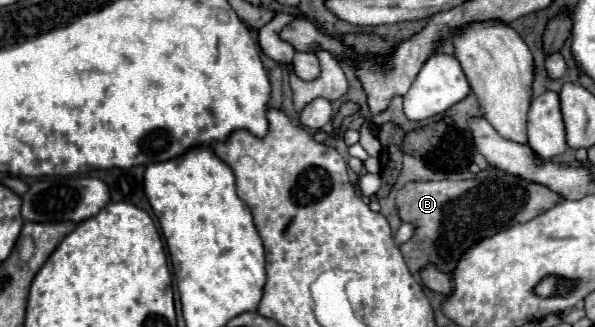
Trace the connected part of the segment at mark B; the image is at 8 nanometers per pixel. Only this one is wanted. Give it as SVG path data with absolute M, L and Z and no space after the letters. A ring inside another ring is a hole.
M512 175L498 179L466 179L466 181L432 181L432 183L408 183L396 195L402 221L416 225L416 233L406 241L400 251L412 273L424 265L434 263L438 269L452 273L460 253L478 241L514 223L530 221L542 211L554 207L560 195L544 185L528 183ZM452 207L452 219L450 219Z

